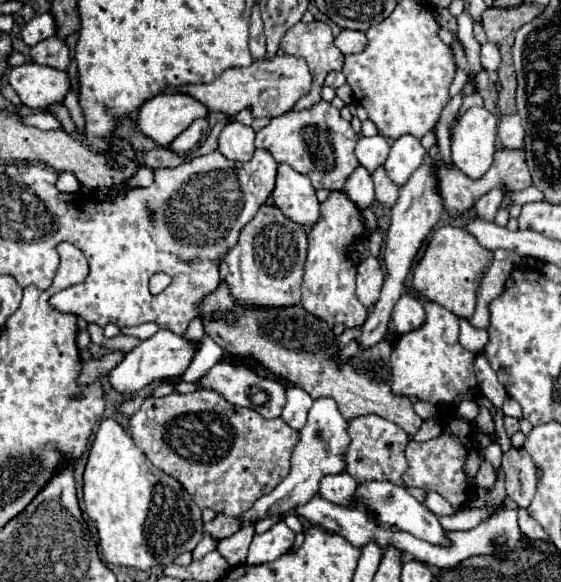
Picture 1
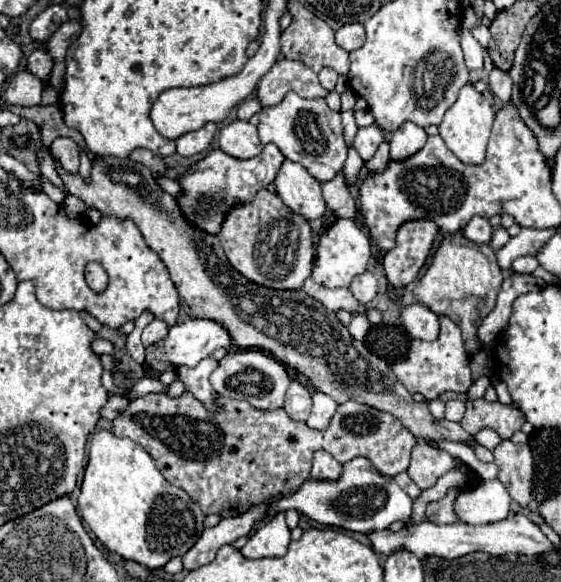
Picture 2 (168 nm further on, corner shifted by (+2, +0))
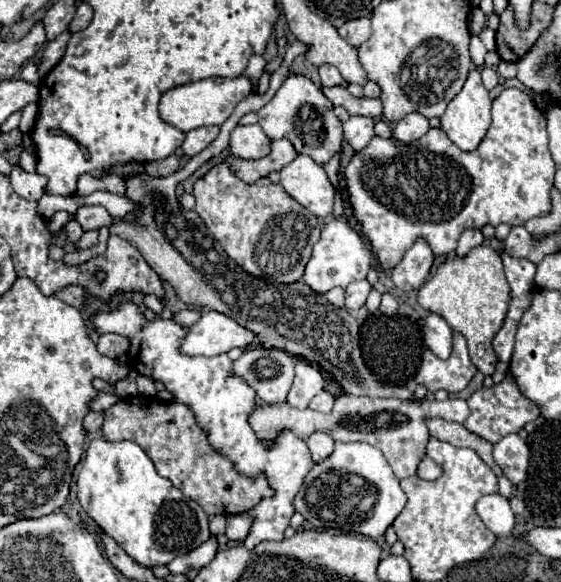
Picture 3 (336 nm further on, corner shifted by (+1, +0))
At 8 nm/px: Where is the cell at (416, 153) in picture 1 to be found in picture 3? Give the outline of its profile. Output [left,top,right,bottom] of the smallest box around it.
[393,113,429,143]

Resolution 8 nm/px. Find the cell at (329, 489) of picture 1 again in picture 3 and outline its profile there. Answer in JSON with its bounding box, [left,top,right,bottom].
[307,431,333,463]

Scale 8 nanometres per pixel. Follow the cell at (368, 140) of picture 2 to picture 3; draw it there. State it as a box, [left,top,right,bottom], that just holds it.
[343,117,375,151]

